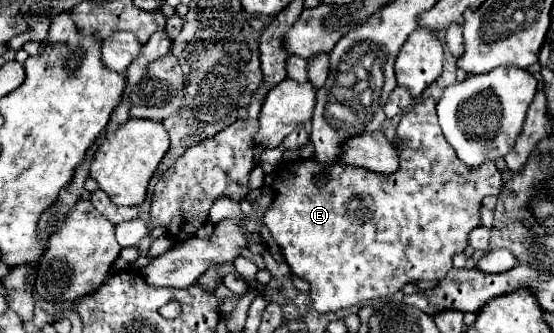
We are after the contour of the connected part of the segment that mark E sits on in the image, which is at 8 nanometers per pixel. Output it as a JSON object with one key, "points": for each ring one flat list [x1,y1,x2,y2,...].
{"points":[[424,99,406,111,398,123,396,135,402,139,398,147,400,169,392,175,336,163,328,169,328,183,314,187,312,175,320,169,310,159,298,159,288,165,280,163,274,171,282,179,274,189,276,201,264,217,264,225,280,245,290,271,310,283,312,305,318,313,354,305,360,307,372,299,398,293,406,283,438,281,446,277,452,267,452,257,464,251,470,229,480,225,478,211,482,199,486,195,498,195,502,187,502,175,494,163,484,163,478,169,468,169,460,163,438,127,434,99]]}

